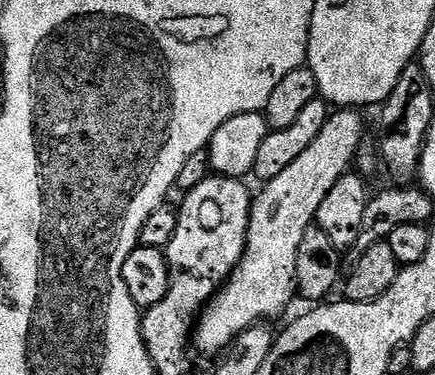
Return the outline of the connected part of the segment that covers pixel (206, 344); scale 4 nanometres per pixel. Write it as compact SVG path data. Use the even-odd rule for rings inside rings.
M340 108L329 113L326 124L322 127L322 132L318 132L314 144L310 144L310 148L306 148L306 152L302 152L302 156L298 156L298 160L294 160L294 164L290 164L286 172L274 176L274 180L265 182L259 187L260 194L258 190L252 200L248 237L244 239L244 255L235 270L232 271L232 275L228 277L227 282L216 291L212 301L204 307L194 327L195 349L197 346L204 354L216 354L219 350L220 353L227 351L243 330L248 330L251 326L268 320L264 318L278 317L291 304L292 297L294 299L297 297L298 244L302 244L302 236L308 227L315 223L318 204L326 200L330 188L338 184L340 177L349 173L351 166L348 165L351 162L353 165L357 161L358 149L356 148L364 138L364 118L360 114L363 113L356 108Z

